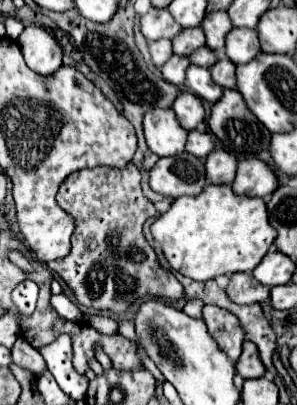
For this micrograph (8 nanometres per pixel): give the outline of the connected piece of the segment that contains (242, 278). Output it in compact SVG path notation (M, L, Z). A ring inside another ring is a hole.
M232 274L226 294L236 304L256 304L268 300L270 288L256 282L252 274Z

